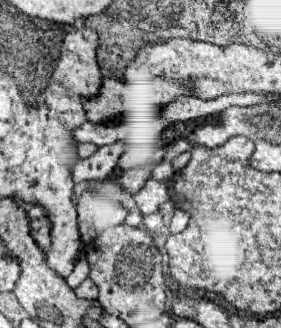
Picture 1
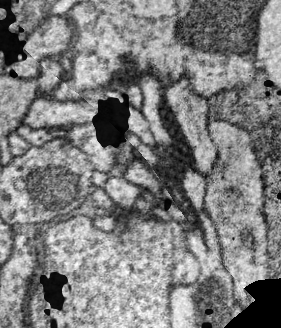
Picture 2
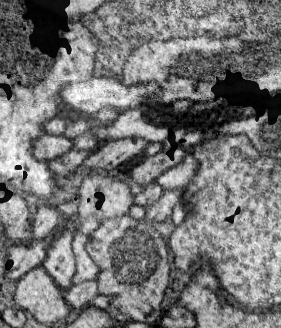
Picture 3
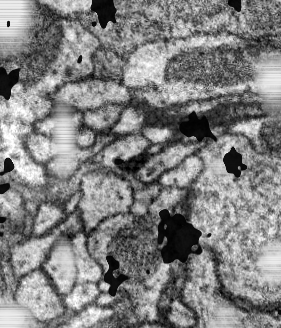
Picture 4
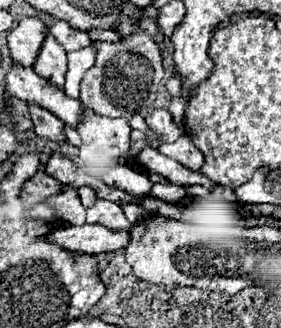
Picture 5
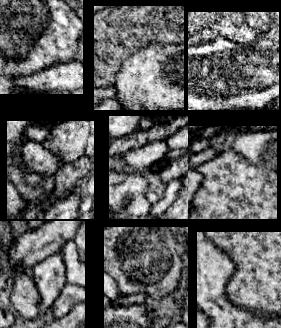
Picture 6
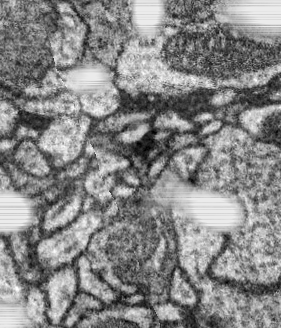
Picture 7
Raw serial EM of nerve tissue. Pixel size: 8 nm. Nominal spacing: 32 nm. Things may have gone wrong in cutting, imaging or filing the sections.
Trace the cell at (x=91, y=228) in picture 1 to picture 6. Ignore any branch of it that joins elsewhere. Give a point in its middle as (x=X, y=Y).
(x=116, y=186)

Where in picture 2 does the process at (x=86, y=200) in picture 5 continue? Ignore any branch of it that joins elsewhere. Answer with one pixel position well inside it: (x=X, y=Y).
(x=134, y=96)

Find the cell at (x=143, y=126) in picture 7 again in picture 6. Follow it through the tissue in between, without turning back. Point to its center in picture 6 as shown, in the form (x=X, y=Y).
(x=150, y=154)

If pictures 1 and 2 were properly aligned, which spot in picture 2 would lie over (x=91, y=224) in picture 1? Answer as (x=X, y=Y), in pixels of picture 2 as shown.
(x=83, y=137)

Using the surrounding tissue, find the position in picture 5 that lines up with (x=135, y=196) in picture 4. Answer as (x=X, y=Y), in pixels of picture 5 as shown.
(x=132, y=132)

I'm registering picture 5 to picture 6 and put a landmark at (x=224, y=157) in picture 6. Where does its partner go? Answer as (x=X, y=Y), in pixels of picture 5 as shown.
(x=228, y=181)

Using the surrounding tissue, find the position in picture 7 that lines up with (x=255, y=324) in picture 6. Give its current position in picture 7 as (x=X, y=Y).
(x=242, y=300)

